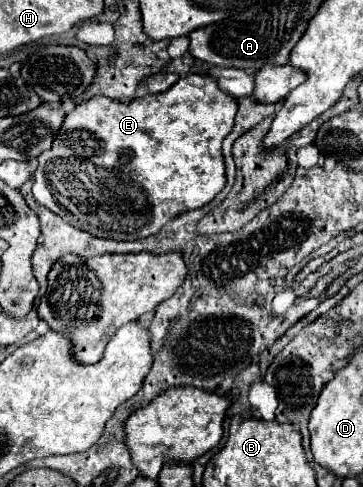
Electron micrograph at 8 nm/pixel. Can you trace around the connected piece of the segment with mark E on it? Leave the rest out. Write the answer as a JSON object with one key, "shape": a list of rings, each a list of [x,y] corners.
{"shape":[[[187,74],[183,78],[179,78],[179,82],[175,86],[171,86],[167,92],[163,94],[147,94],[143,98],[133,98],[131,102],[121,102],[121,100],[111,100],[107,96],[93,96],[87,102],[81,102],[79,106],[75,106],[63,120],[61,130],[55,136],[55,142],[51,146],[51,150],[39,154],[39,166],[33,174],[33,196],[35,200],[49,208],[51,212],[55,212],[59,218],[67,220],[67,224],[85,230],[93,236],[99,238],[111,238],[111,240],[141,240],[147,238],[151,234],[157,234],[169,220],[173,220],[175,216],[201,208],[205,204],[209,204],[225,186],[225,164],[223,164],[223,154],[221,154],[221,142],[223,138],[231,132],[233,128],[233,118],[237,114],[237,100],[227,94],[221,92],[215,84],[215,80],[211,80],[211,76],[205,74]]]}

